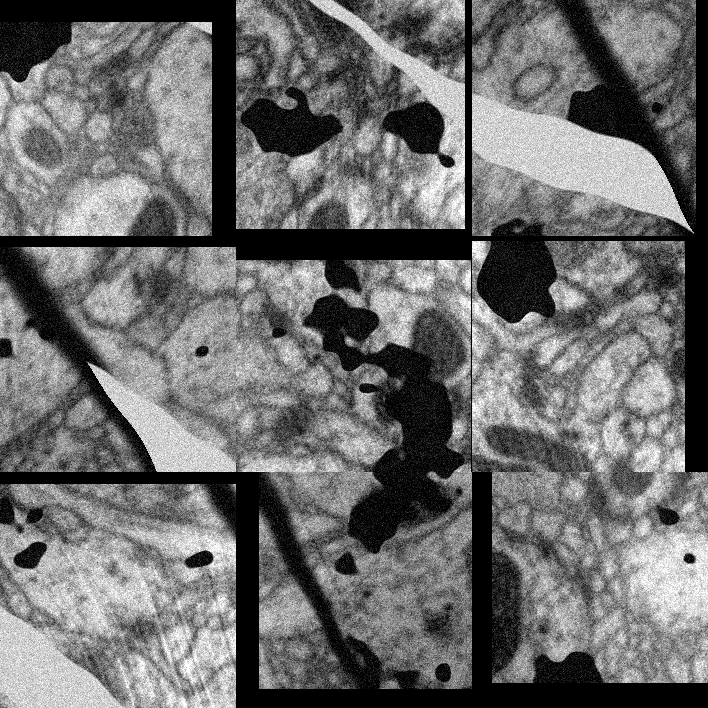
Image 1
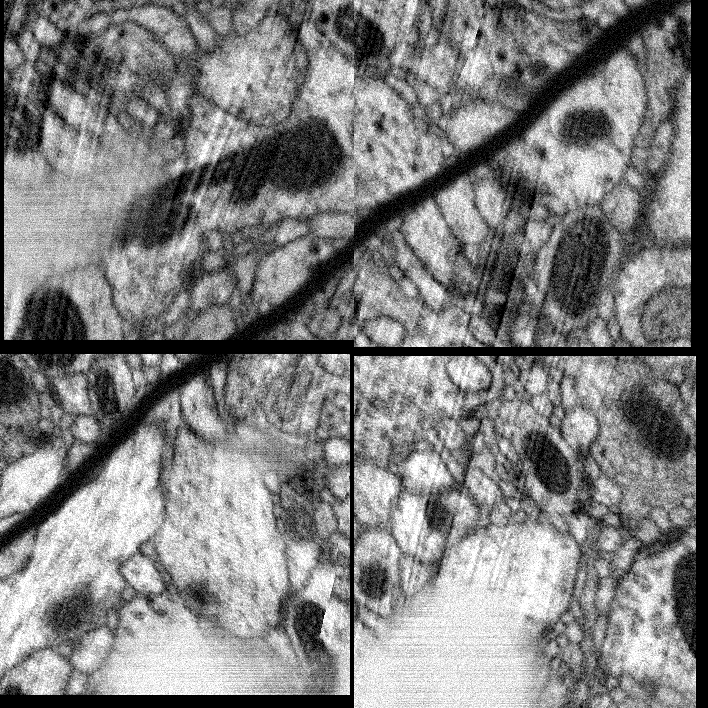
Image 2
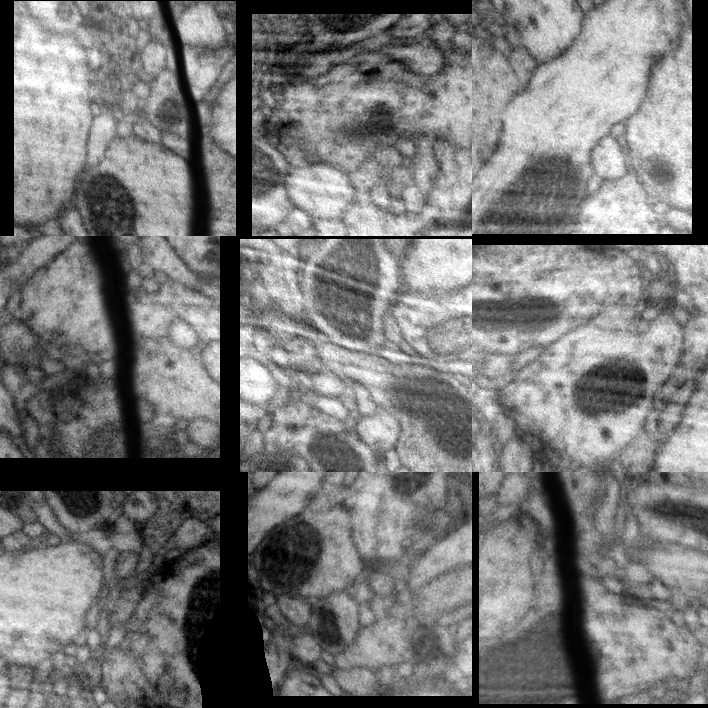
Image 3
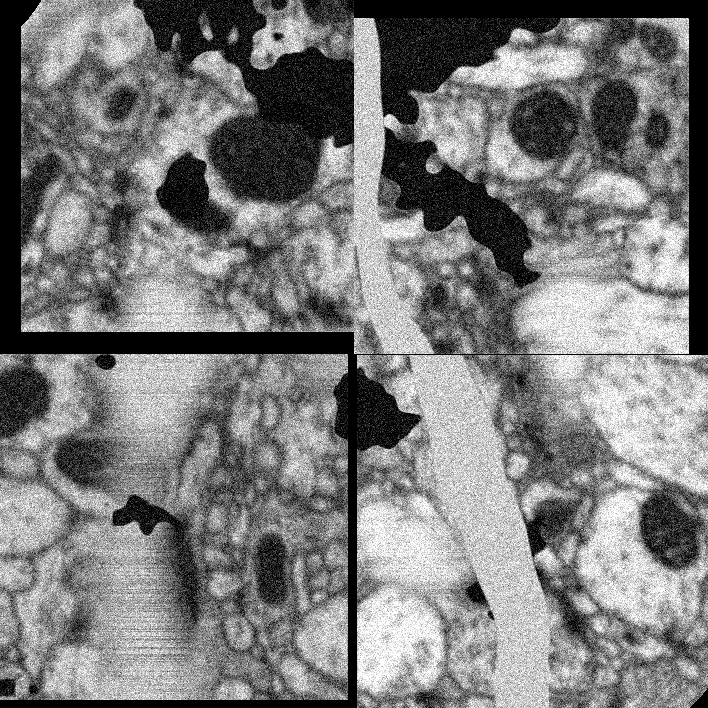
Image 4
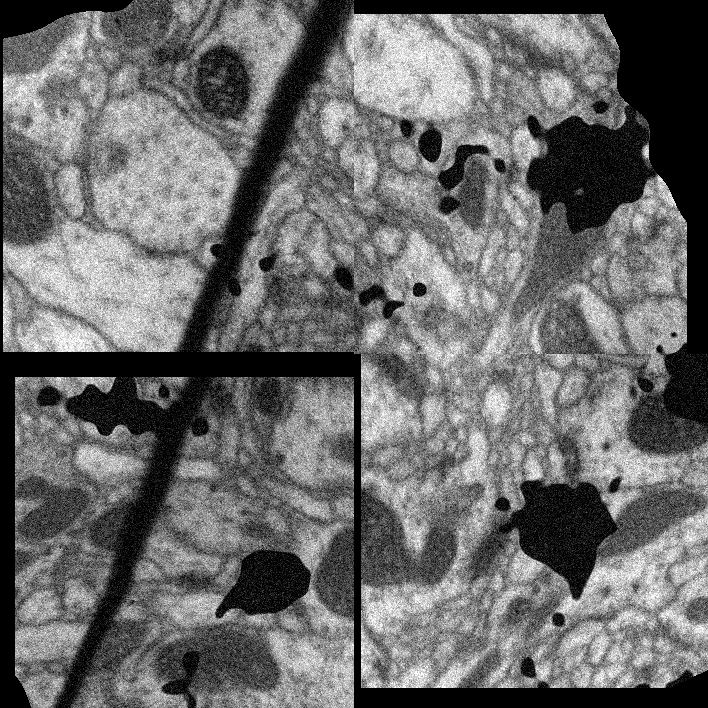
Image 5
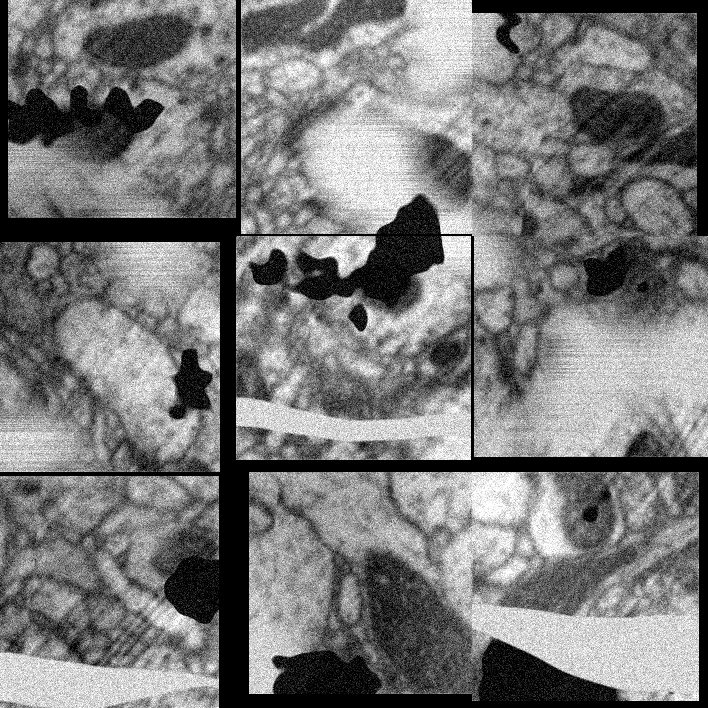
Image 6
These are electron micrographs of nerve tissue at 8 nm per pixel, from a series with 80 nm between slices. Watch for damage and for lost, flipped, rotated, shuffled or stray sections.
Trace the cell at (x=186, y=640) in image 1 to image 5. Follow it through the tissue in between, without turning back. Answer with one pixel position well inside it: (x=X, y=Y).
(x=574, y=381)

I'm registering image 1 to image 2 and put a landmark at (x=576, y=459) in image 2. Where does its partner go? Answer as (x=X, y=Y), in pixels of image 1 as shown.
(x=304, y=218)

